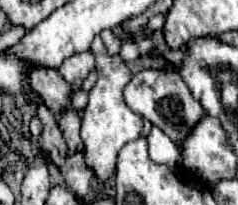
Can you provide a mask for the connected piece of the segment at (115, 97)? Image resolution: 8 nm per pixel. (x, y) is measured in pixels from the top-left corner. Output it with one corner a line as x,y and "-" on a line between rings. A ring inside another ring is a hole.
101,37
93,39
91,51
95,53
95,69
97,69
97,83
89,91
89,103
83,111
83,125
81,125
81,139
85,143
85,161
93,169
93,173
105,181
115,173
117,153
129,143
135,141
141,135
143,129
143,117
133,113
125,99
123,89
131,81
131,71
121,59
121,55
107,55
107,49
101,41

